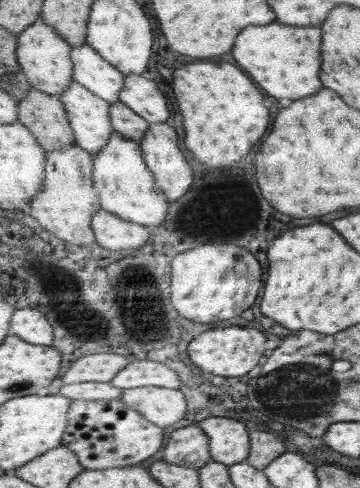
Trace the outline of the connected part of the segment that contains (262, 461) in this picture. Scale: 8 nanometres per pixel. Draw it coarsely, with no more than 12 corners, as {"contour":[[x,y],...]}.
{"contour":[[269,432],[251,433],[247,461],[265,470],[288,451]]}

